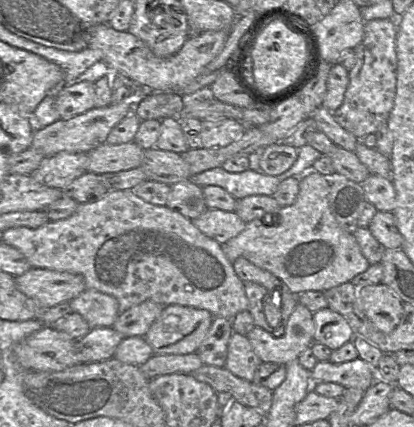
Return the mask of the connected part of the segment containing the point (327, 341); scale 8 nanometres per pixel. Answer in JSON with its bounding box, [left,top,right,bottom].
[313,307,355,350]

